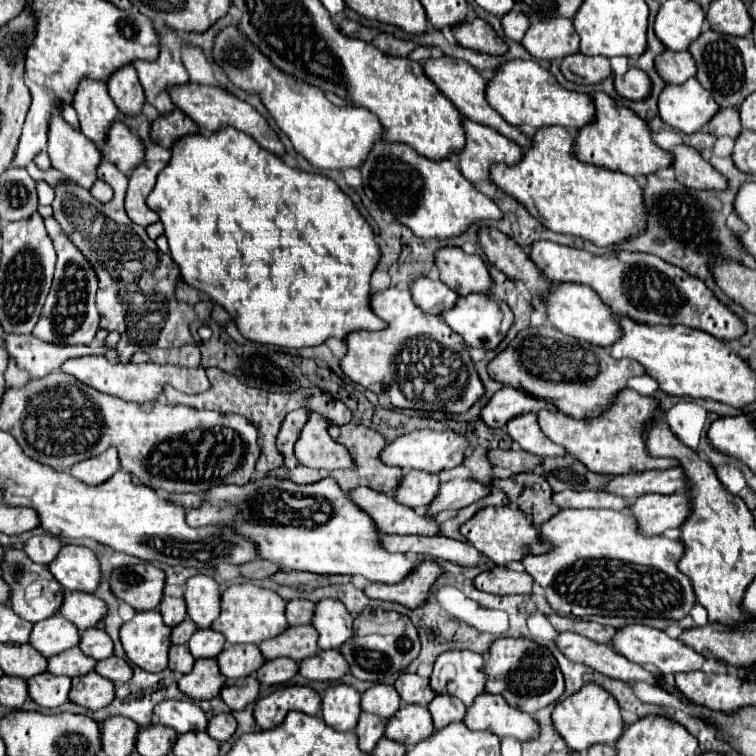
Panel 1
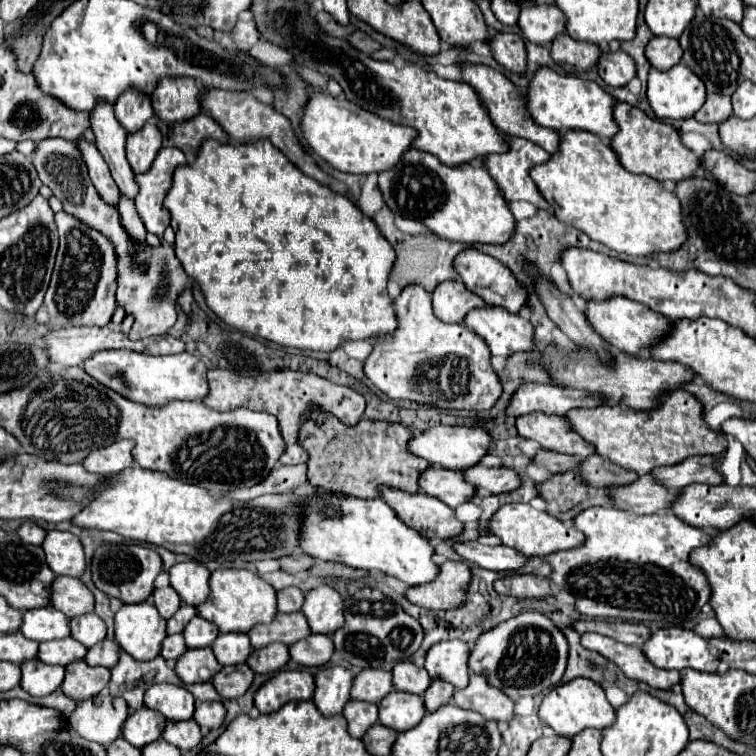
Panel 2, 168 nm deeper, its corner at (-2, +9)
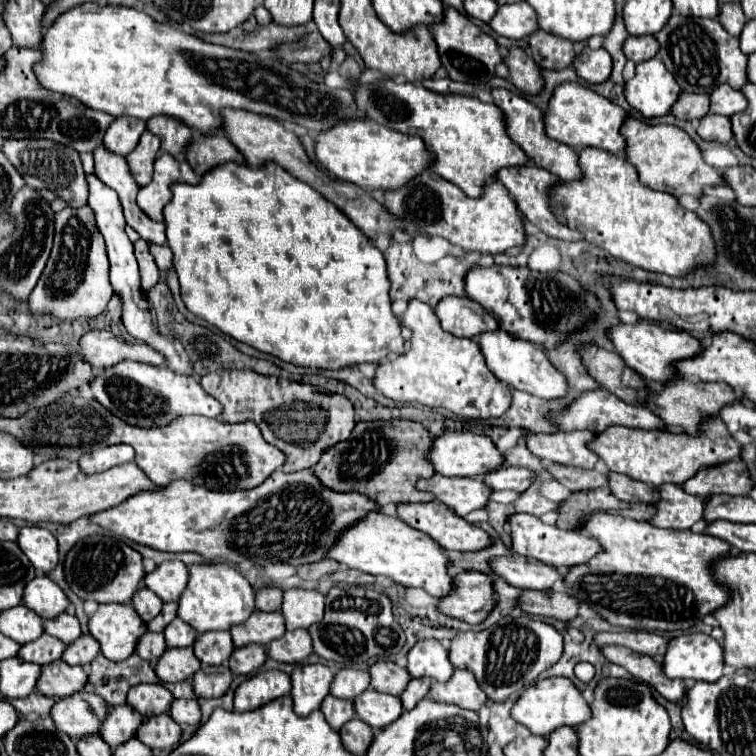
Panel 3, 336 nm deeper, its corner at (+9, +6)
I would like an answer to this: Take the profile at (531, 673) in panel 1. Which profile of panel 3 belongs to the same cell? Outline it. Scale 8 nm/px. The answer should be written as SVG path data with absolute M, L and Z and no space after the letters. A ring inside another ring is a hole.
M521 615L517 619L501 617L499 623L477 633L459 633L451 641L449 659L453 667L469 669L491 701L505 701L511 693L529 689L529 685L537 681L539 673L555 665L561 659L561 649L563 637L553 625Z

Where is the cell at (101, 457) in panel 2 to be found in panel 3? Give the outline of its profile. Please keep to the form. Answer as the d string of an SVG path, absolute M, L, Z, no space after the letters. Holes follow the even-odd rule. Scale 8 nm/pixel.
M111 445L111 447L103 447L97 451L89 451L79 459L79 467L83 473L93 475L93 473L101 473L107 471L115 465L133 461L135 451L129 445Z

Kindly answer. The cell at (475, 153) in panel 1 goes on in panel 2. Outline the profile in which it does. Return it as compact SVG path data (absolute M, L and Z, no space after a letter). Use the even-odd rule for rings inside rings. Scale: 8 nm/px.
M508 138L508 146L510 150L504 152L504 154L490 154L490 158L484 160L486 168L490 170L490 176L496 180L496 184L500 186L500 190L504 192L506 200L528 200L532 202L534 206L542 208L542 210L548 210L548 202L544 200L544 196L540 194L540 190L536 188L534 180L530 178L530 170L538 164L544 164L548 162L548 152L544 152L540 146L528 142L528 140L520 140L520 138Z

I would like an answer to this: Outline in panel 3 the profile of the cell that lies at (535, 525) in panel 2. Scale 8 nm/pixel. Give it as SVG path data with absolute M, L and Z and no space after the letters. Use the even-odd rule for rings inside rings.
M515 513L509 515L507 519L509 525L509 535L511 535L511 551L523 557L533 557L537 561L543 561L547 565L553 565L557 569L567 569L571 565L587 563L595 553L601 551L601 545L585 535L581 529L559 529L555 525L543 523L539 517L525 515L525 513Z

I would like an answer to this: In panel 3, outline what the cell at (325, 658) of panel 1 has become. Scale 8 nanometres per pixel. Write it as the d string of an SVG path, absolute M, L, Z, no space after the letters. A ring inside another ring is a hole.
M307 629L287 631L281 639L269 643L269 657L279 663L301 663L313 653L313 643Z

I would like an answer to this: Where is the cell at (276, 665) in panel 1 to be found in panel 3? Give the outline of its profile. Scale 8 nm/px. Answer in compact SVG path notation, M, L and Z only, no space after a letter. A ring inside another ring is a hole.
M245 645L233 651L229 659L229 667L235 675L255 673L267 661L267 651L261 645Z

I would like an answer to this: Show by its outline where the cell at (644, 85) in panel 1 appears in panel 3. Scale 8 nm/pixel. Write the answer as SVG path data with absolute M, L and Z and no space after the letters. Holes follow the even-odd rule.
M585 47L585 49L577 55L577 59L573 61L573 65L575 65L577 75L583 77L587 83L605 83L605 81L611 77L611 55L609 55L605 49L593 51L593 49Z

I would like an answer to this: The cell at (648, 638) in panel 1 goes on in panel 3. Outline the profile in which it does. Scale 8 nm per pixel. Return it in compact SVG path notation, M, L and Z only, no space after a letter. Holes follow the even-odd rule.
M705 633L679 635L669 641L661 669L669 679L713 683L723 675L723 649Z

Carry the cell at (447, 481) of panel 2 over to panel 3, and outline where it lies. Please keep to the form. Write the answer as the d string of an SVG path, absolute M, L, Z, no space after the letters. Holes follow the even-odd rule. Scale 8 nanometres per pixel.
M435 473L431 479L421 479L417 487L433 493L441 503L453 509L453 513L459 513L459 517L465 517L473 509L483 509L491 491L481 477L443 477L439 473Z

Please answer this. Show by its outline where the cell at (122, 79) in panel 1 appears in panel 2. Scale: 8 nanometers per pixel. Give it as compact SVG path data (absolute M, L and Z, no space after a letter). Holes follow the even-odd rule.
M128 90L128 94L122 94L114 106L116 120L126 128L128 134L138 132L152 116L150 98L140 98L136 90Z

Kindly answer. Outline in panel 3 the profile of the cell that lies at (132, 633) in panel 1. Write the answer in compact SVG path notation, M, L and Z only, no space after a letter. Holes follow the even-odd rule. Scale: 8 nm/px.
M99 605L97 613L89 619L89 631L99 641L101 653L111 661L121 661L125 657L131 657L137 647L137 639L141 639L141 633L147 633L147 623L137 617L137 611L133 605Z

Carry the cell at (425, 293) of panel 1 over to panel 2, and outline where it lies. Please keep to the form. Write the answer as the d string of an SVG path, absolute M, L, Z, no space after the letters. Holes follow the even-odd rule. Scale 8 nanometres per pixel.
M462 280L456 282L444 282L444 286L438 286L432 294L434 312L442 322L460 324L464 322L466 314L474 308L486 308L488 304L470 292Z

